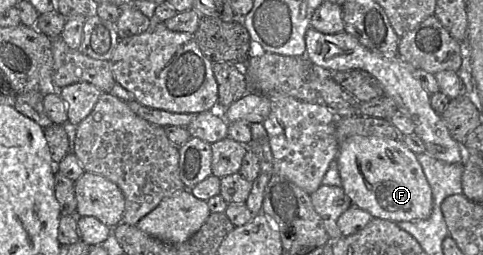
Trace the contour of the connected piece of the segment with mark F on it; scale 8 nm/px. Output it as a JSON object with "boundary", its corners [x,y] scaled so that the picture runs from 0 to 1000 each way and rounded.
{"boundary":[[[729,533],[704,565],[696,631],[706,690],[708,737],[725,776],[729,804],[758,824],[772,855],[832,871],[880,863],[892,843],[896,820],[892,733],[861,604],[830,545]]]}

